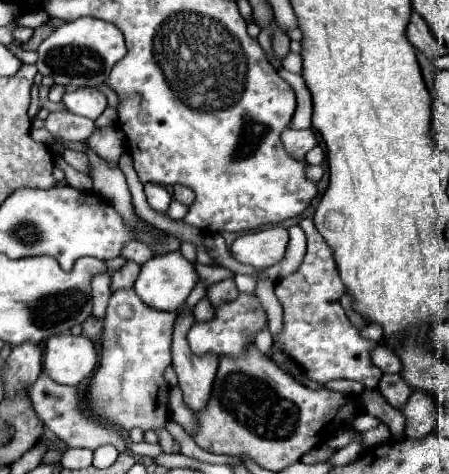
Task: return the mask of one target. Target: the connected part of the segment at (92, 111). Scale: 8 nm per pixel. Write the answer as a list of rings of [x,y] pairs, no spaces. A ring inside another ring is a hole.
[[[79,88],[75,92],[67,92],[63,96],[63,104],[73,114],[95,120],[107,108],[107,98],[97,88]]]

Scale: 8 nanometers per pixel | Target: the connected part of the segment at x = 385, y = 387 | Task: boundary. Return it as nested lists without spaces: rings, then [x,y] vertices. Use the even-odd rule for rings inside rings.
[[[383,374],[377,390],[385,396],[385,400],[387,400],[393,408],[401,408],[401,406],[407,402],[409,394],[413,392],[413,390],[405,384],[405,380],[401,378],[401,374]]]

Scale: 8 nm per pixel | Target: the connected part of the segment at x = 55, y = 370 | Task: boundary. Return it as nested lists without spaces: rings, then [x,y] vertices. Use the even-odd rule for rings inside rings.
[[[51,336],[43,344],[43,372],[57,384],[77,386],[97,366],[97,350],[85,336]]]

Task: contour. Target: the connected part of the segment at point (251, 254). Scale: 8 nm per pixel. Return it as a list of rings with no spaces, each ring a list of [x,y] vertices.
[[[267,226],[263,230],[247,232],[231,244],[231,256],[241,264],[251,264],[255,268],[269,268],[277,264],[287,248],[287,228]]]

